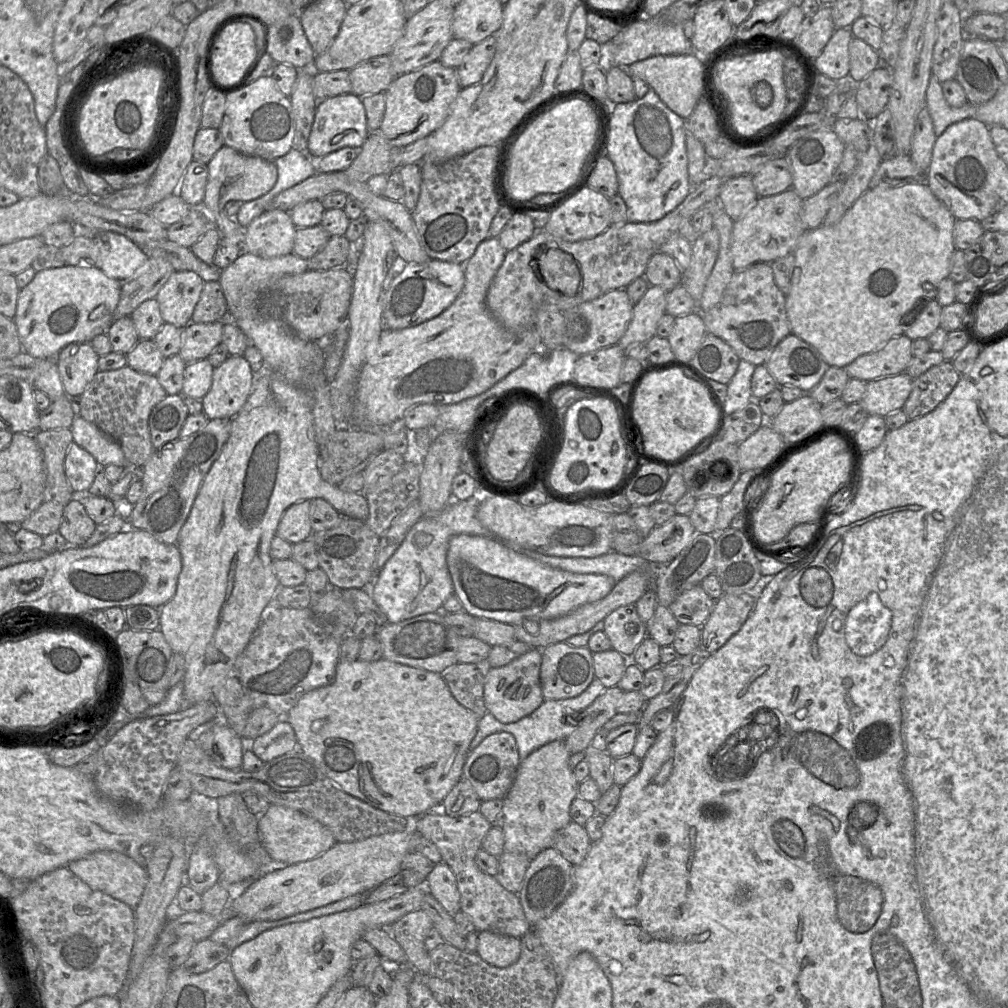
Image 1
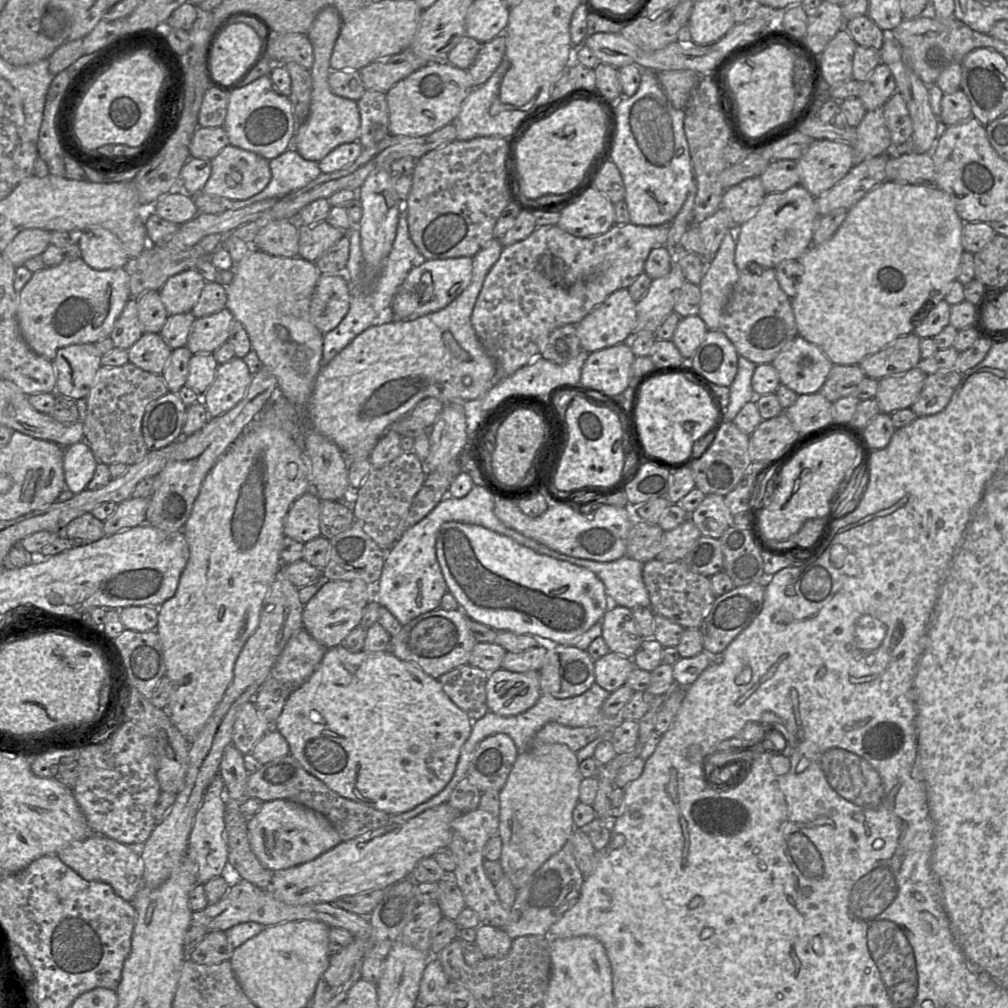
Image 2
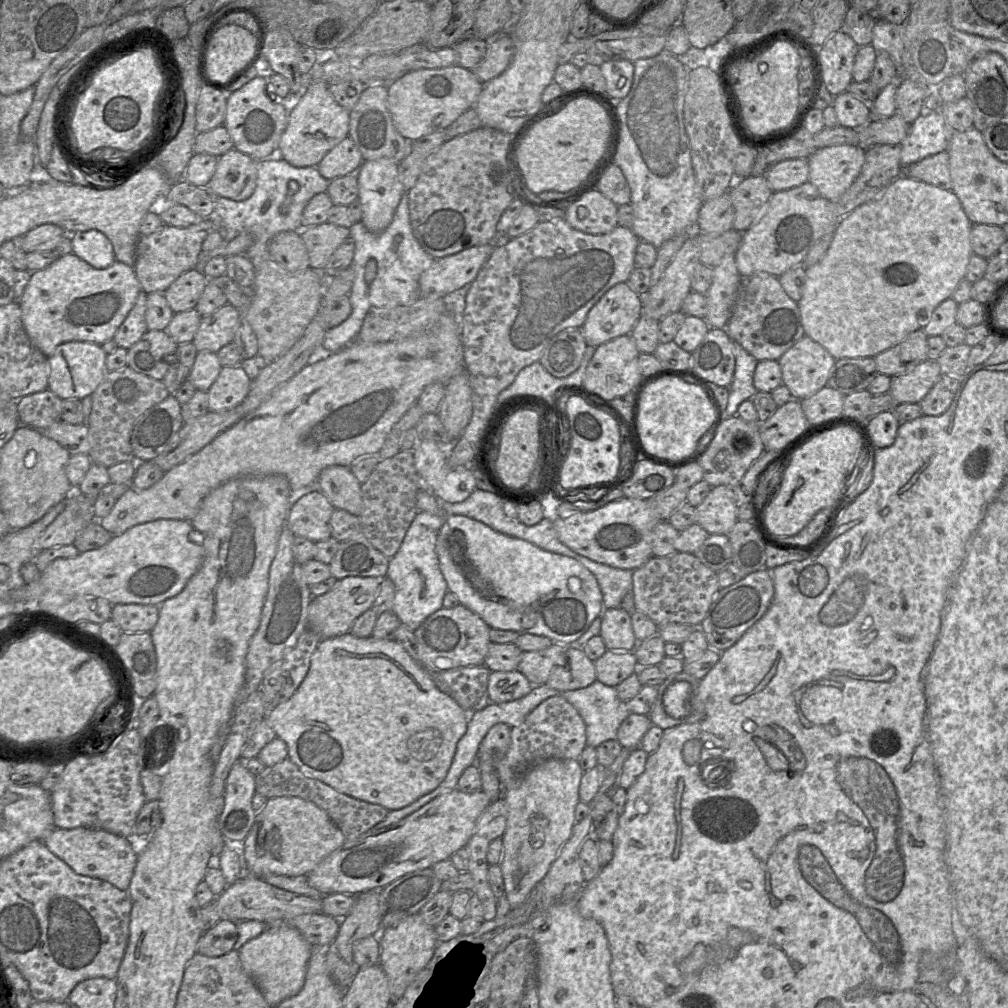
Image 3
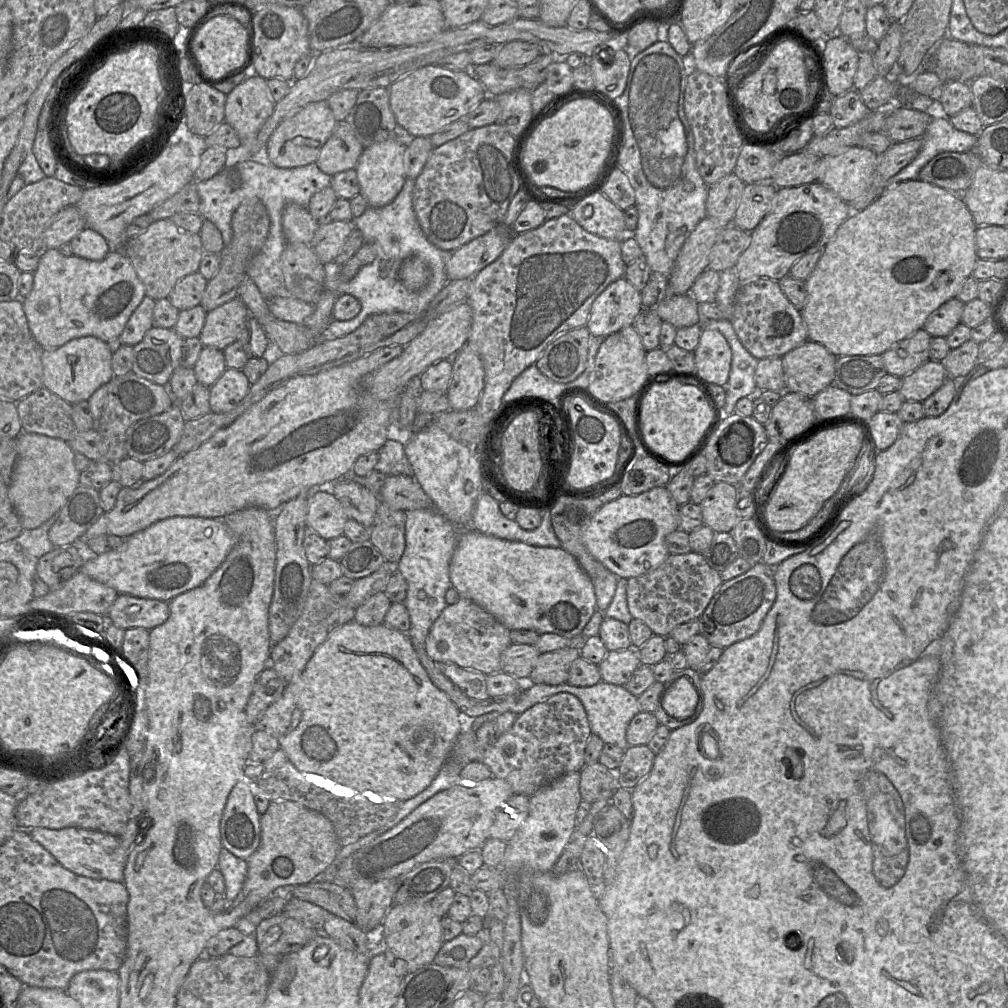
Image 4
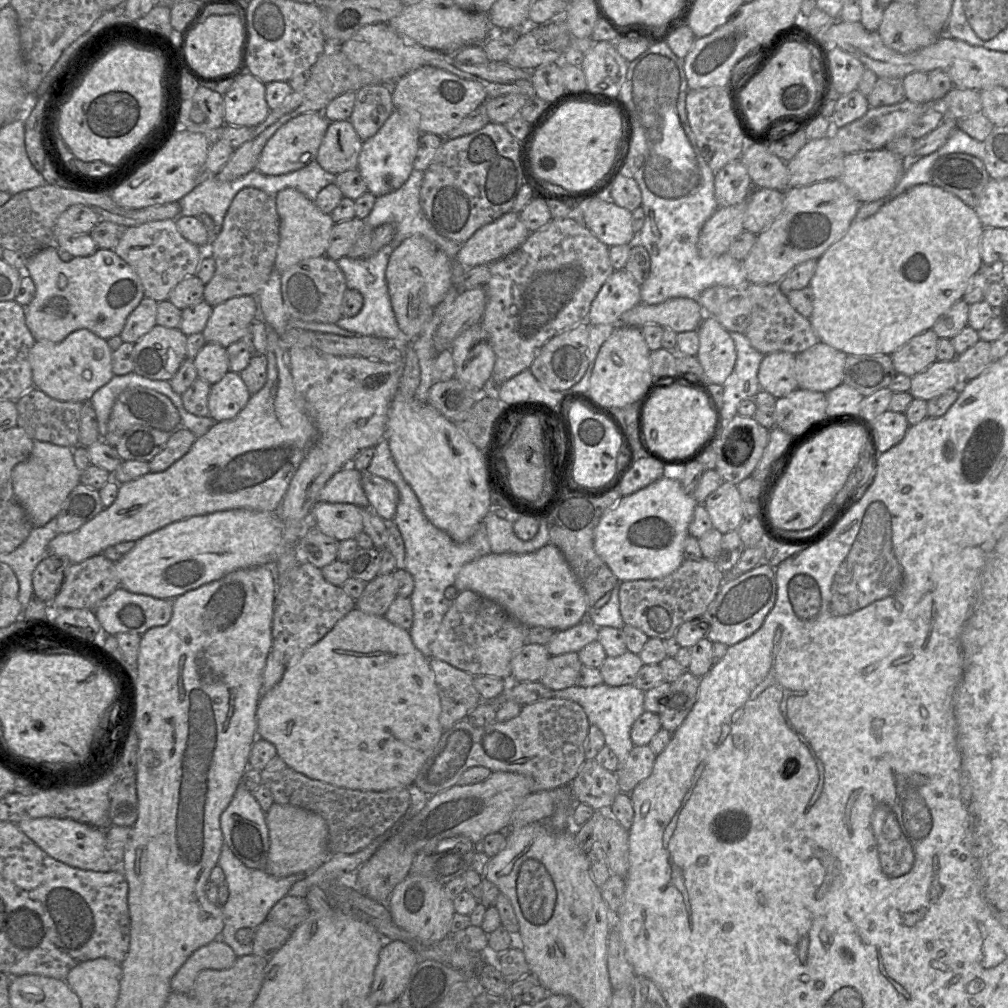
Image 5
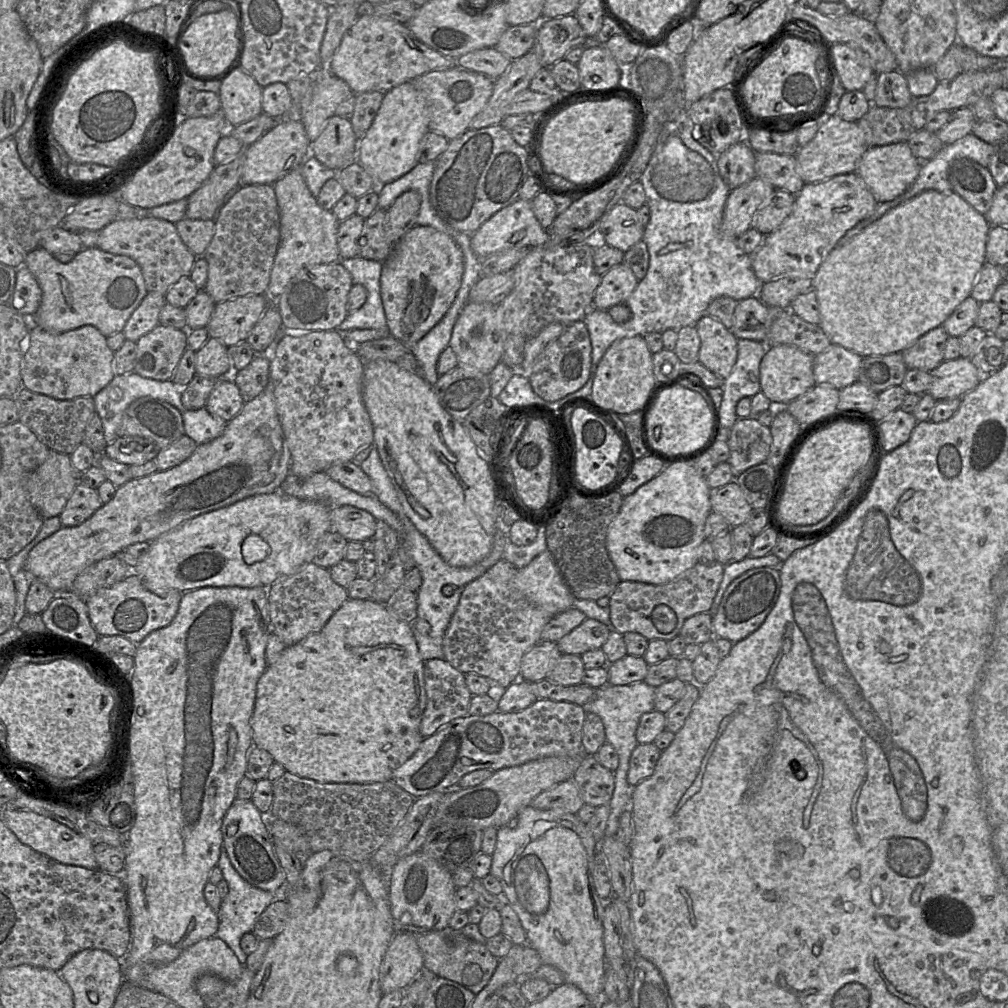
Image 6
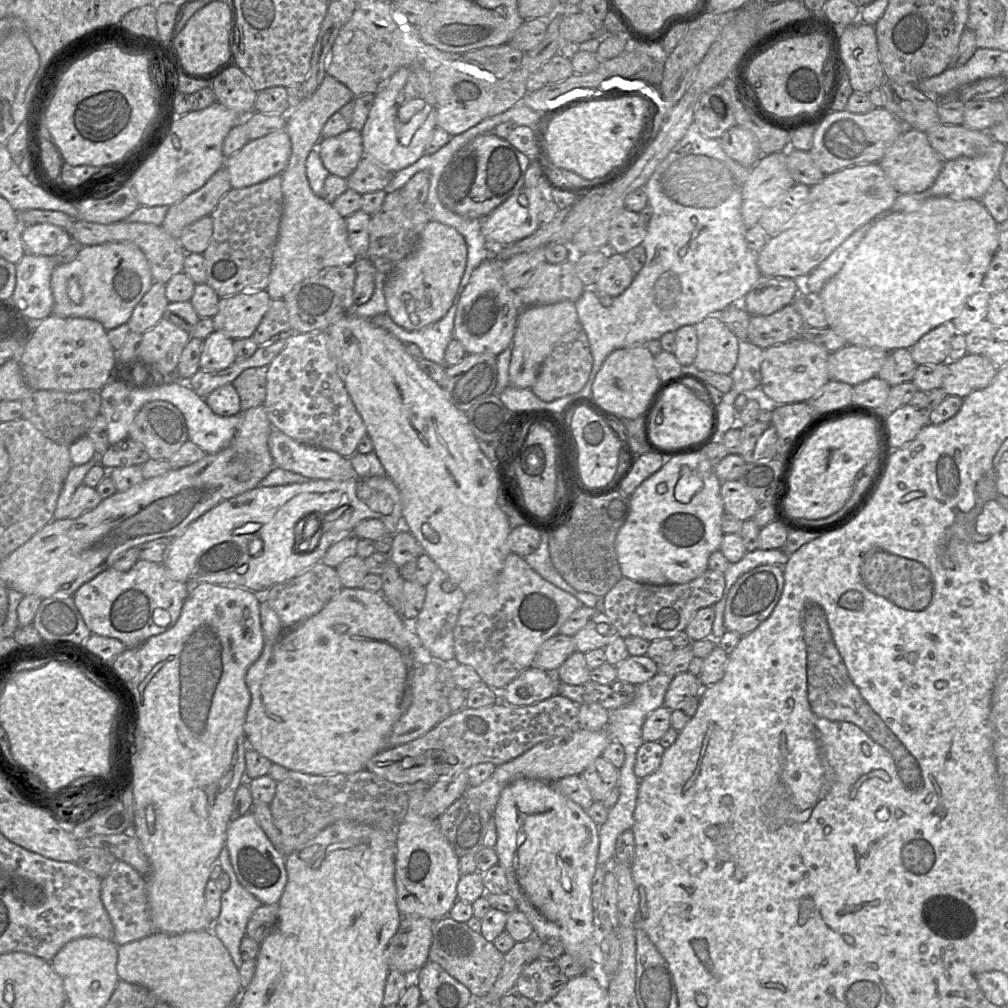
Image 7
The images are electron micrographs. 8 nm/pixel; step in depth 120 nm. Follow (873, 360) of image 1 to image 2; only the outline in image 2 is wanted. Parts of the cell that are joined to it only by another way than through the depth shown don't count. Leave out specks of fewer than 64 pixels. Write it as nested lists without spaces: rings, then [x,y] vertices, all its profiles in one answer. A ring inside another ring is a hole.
[[[915,333],[903,335],[878,352],[864,358],[858,365],[866,377],[873,379],[903,374],[918,367],[921,360],[920,341],[921,338]]]

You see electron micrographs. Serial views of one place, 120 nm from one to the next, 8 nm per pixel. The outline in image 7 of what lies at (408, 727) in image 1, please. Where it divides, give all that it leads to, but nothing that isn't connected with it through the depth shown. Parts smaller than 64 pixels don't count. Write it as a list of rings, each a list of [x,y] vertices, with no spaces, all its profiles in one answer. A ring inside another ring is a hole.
[[[343,587],[320,612],[287,630],[275,642],[266,642],[260,657],[250,666],[245,678],[251,695],[244,724],[249,747],[268,758],[272,763],[279,764],[288,770],[307,774],[354,773],[366,769],[367,762],[374,755],[388,748],[388,737],[393,726],[410,705],[410,680],[414,664],[424,663],[430,658],[412,624],[413,622],[408,622],[403,618],[382,593],[371,592],[363,588]]]

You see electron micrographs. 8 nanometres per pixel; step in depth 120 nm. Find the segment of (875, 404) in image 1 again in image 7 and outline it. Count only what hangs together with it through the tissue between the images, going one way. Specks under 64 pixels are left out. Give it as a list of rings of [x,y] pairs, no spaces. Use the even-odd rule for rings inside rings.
[[[966,354],[957,361],[947,361],[947,374],[942,388],[948,396],[961,398],[986,388],[994,380],[998,368],[984,354]]]

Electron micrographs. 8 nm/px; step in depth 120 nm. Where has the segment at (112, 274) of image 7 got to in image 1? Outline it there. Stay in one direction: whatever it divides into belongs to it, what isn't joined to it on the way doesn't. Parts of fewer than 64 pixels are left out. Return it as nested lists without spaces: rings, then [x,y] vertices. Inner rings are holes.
[[[65,265],[37,272],[32,281],[20,289],[13,318],[23,351],[35,358],[54,359],[69,344],[90,343],[96,336],[106,333],[114,321],[121,284],[121,281],[108,277],[96,266]]]

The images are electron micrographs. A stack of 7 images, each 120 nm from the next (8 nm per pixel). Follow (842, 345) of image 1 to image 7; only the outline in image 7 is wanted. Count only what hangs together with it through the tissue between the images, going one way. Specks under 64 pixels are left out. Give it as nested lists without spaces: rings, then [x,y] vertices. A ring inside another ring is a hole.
[[[930,197],[915,212],[892,214],[884,219],[876,220],[866,236],[849,255],[840,271],[828,280],[820,293],[818,293],[828,321],[828,327],[843,337],[848,345],[879,348],[883,351],[893,351],[900,348],[909,349],[923,335],[945,322],[951,322],[958,316],[967,299],[981,290],[985,273],[998,250],[998,224],[993,220],[980,200],[965,199],[956,201],[946,197]]]

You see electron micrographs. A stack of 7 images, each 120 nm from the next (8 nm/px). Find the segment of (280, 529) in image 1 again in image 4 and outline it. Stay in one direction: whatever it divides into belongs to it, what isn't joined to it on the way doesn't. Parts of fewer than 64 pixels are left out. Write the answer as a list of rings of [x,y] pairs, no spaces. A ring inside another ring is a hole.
[[[328,488],[316,489],[309,494],[307,527],[327,541],[343,535],[348,517],[339,500]]]

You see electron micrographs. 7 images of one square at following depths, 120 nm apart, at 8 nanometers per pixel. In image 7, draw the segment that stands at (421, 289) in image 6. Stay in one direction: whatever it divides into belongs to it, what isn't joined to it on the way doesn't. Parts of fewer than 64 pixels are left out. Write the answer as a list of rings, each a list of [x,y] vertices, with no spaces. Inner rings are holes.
[[[437,221],[428,222],[414,251],[386,276],[386,313],[395,324],[408,331],[419,330],[439,321],[452,306],[466,263],[464,237],[451,226]]]

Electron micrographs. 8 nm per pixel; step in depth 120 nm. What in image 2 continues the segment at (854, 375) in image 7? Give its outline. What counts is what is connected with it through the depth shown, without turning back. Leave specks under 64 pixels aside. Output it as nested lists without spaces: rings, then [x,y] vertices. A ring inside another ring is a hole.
[[[799,335],[782,348],[771,364],[778,372],[780,383],[798,395],[818,393],[834,365],[819,347]]]

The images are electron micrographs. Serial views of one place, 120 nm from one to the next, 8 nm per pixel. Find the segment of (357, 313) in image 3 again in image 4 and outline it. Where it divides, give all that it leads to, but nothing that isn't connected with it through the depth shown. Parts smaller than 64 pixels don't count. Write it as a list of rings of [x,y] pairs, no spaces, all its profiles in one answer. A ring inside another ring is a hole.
[[[406,178],[403,187],[393,201],[380,207],[369,206],[361,216],[353,218],[355,229],[362,233],[365,242],[370,242],[376,247],[377,255],[370,264],[362,267],[348,281],[342,278],[341,266],[339,264],[333,261],[324,265],[324,289],[335,291],[338,295],[350,294],[361,303],[361,310],[356,317],[345,321],[331,320],[327,328],[328,337],[339,338],[354,332],[367,316],[373,313],[421,313],[449,281],[445,266],[448,254],[452,252],[446,252],[437,248],[424,236],[414,212],[414,186],[415,179]],[[409,256],[418,256],[423,259],[431,271],[428,283],[416,292],[407,290],[398,277],[401,262]]]

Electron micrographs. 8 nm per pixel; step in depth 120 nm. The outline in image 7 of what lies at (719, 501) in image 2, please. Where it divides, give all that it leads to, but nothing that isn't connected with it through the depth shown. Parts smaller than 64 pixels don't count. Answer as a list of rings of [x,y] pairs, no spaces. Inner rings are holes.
[[[738,479],[722,482],[720,495],[725,513],[730,513],[741,521],[754,516],[758,502]]]

